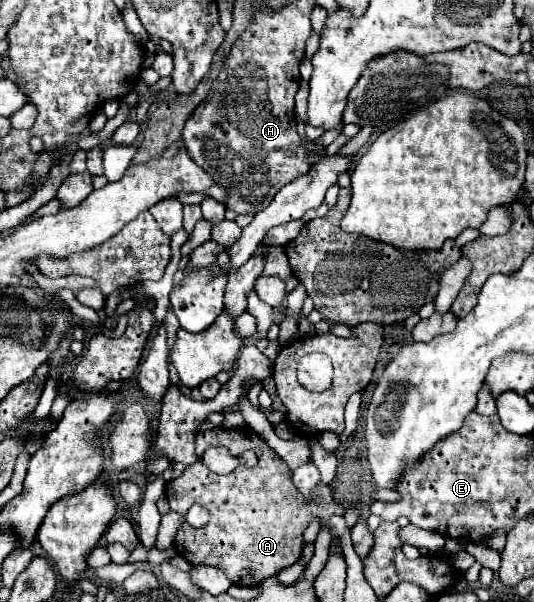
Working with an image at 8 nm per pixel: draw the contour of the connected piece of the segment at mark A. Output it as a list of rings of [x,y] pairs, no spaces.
[[[242,426],[242,428],[232,428],[232,430],[226,430],[226,428],[206,428],[206,430],[198,430],[198,434],[196,434],[196,456],[202,456],[204,454],[204,450],[206,448],[210,448],[210,446],[226,446],[234,456],[240,456],[242,452],[246,452],[246,450],[254,450],[256,452],[256,456],[258,456],[258,464],[256,466],[252,466],[252,468],[248,468],[248,466],[244,466],[244,464],[240,464],[232,474],[228,474],[228,476],[214,476],[204,464],[200,464],[200,462],[196,462],[196,464],[190,464],[190,466],[186,466],[186,470],[184,470],[184,474],[180,476],[180,478],[174,478],[174,480],[170,480],[168,484],[166,484],[166,498],[168,498],[168,502],[170,502],[170,508],[174,510],[174,512],[178,512],[182,518],[184,518],[184,514],[188,512],[188,508],[192,506],[192,504],[202,504],[208,512],[210,512],[210,522],[206,524],[206,526],[202,526],[202,528],[194,528],[194,526],[190,526],[186,520],[184,522],[180,522],[180,528],[178,528],[178,534],[176,534],[176,540],[174,540],[174,548],[178,550],[178,554],[180,556],[184,556],[192,566],[214,566],[214,568],[220,568],[220,570],[224,570],[224,574],[232,580],[232,584],[236,584],[236,586],[258,586],[262,580],[266,580],[266,578],[270,578],[270,576],[274,576],[274,574],[278,574],[282,568],[286,568],[286,566],[290,566],[290,564],[294,564],[298,558],[300,558],[300,554],[302,554],[302,548],[304,548],[304,538],[302,538],[302,534],[304,534],[304,530],[306,530],[306,526],[310,524],[310,520],[312,518],[322,518],[322,520],[326,520],[330,514],[328,514],[328,508],[332,506],[332,504],[336,504],[334,500],[332,500],[332,494],[330,494],[330,488],[328,486],[318,486],[316,488],[316,492],[320,494],[318,496],[318,502],[316,500],[308,500],[306,496],[302,496],[300,494],[300,490],[294,486],[294,482],[292,482],[292,470],[288,468],[288,464],[250,428],[250,426]]]

